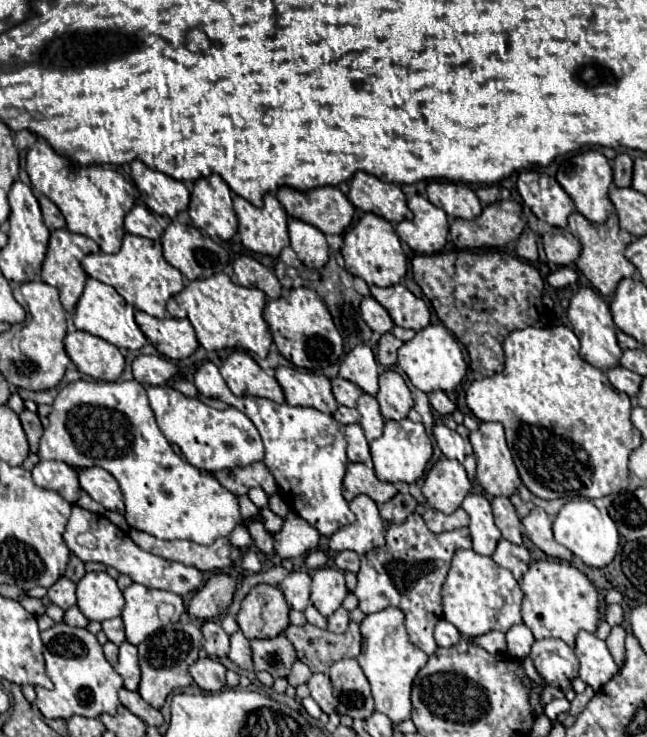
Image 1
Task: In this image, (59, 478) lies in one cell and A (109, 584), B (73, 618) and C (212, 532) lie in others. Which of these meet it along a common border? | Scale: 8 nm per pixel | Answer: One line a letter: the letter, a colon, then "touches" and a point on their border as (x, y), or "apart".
A: apart
B: apart
C: touches (58, 460)

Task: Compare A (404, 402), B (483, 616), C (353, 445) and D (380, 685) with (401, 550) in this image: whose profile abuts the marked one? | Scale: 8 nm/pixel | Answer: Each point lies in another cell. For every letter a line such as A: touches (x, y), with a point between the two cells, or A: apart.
A: apart
B: touches (446, 577)
C: apart
D: touches (404, 626)

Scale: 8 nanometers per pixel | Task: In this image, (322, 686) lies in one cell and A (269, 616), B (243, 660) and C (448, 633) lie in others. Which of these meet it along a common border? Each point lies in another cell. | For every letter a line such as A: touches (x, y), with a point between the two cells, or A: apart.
A: apart
B: apart
C: apart

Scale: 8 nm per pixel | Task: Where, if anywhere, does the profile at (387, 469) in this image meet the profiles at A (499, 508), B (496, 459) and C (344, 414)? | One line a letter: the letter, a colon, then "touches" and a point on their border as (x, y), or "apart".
A: apart
B: apart
C: apart

